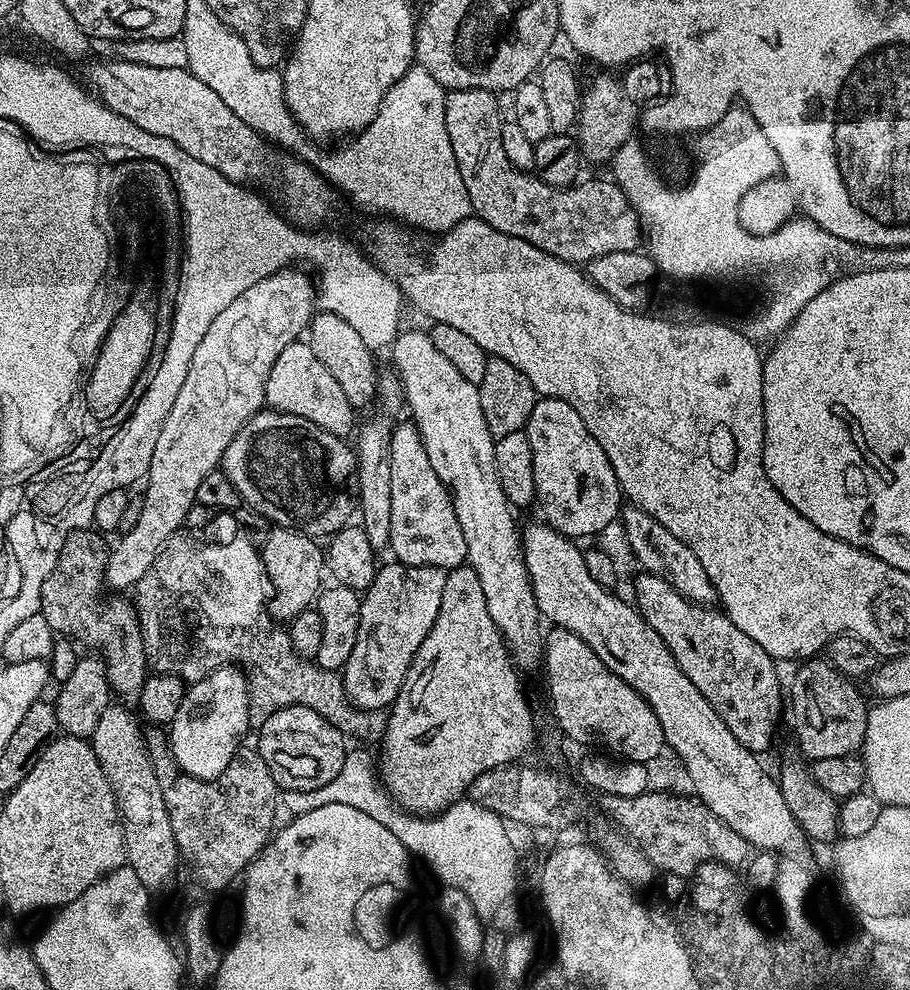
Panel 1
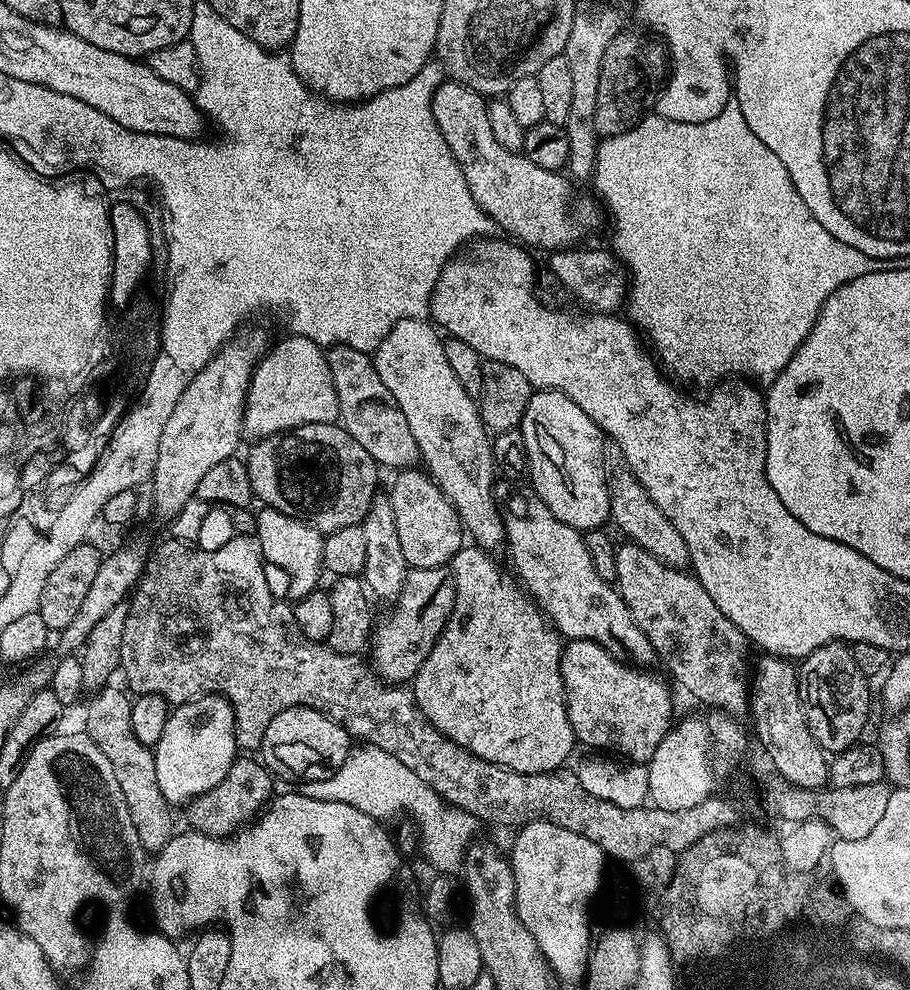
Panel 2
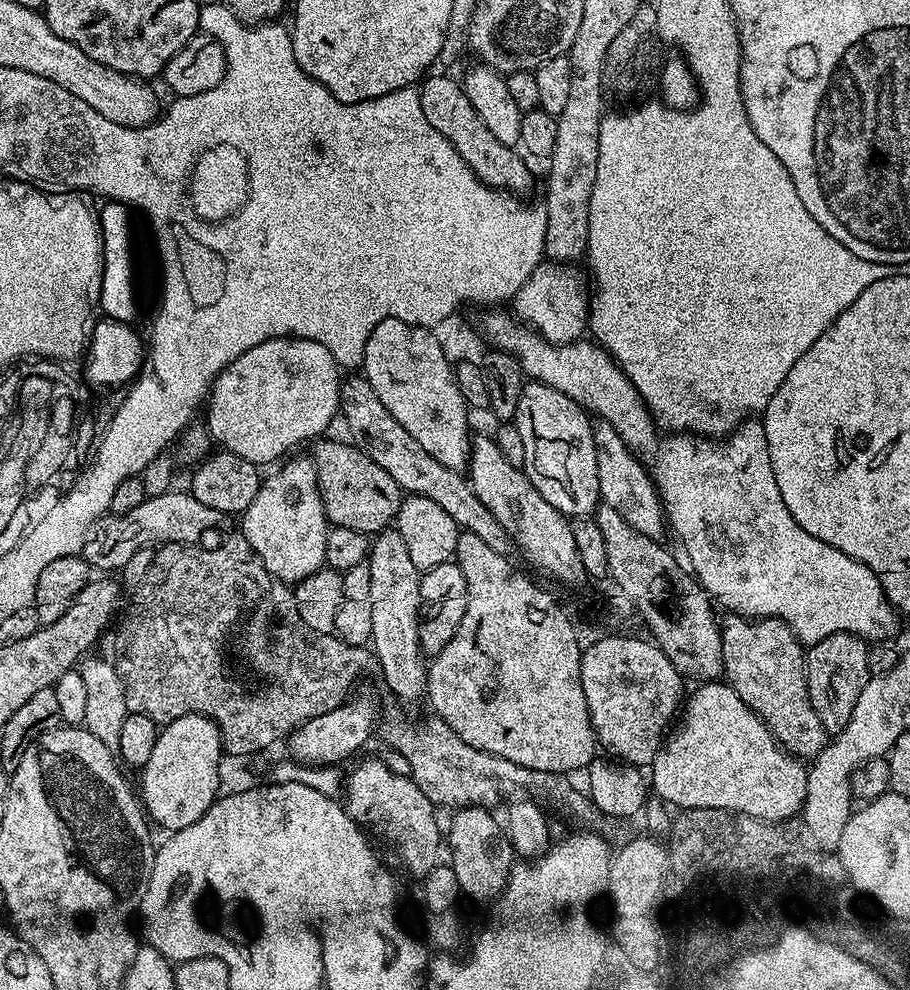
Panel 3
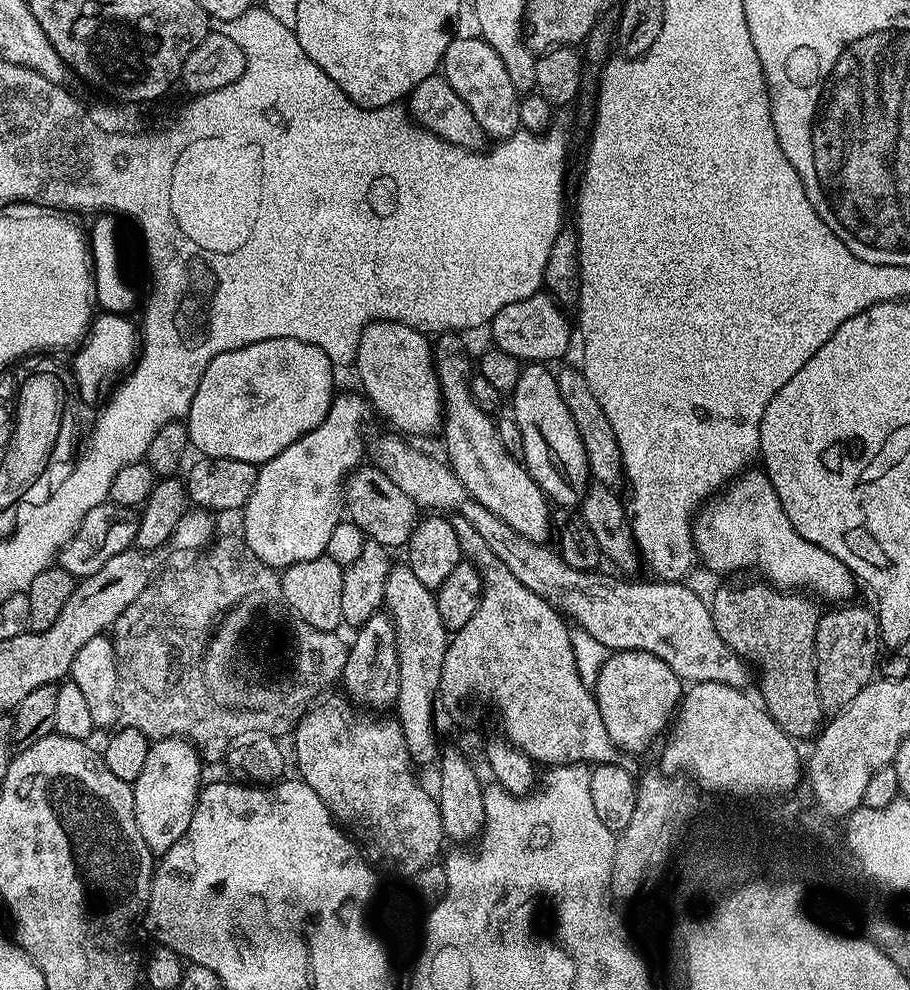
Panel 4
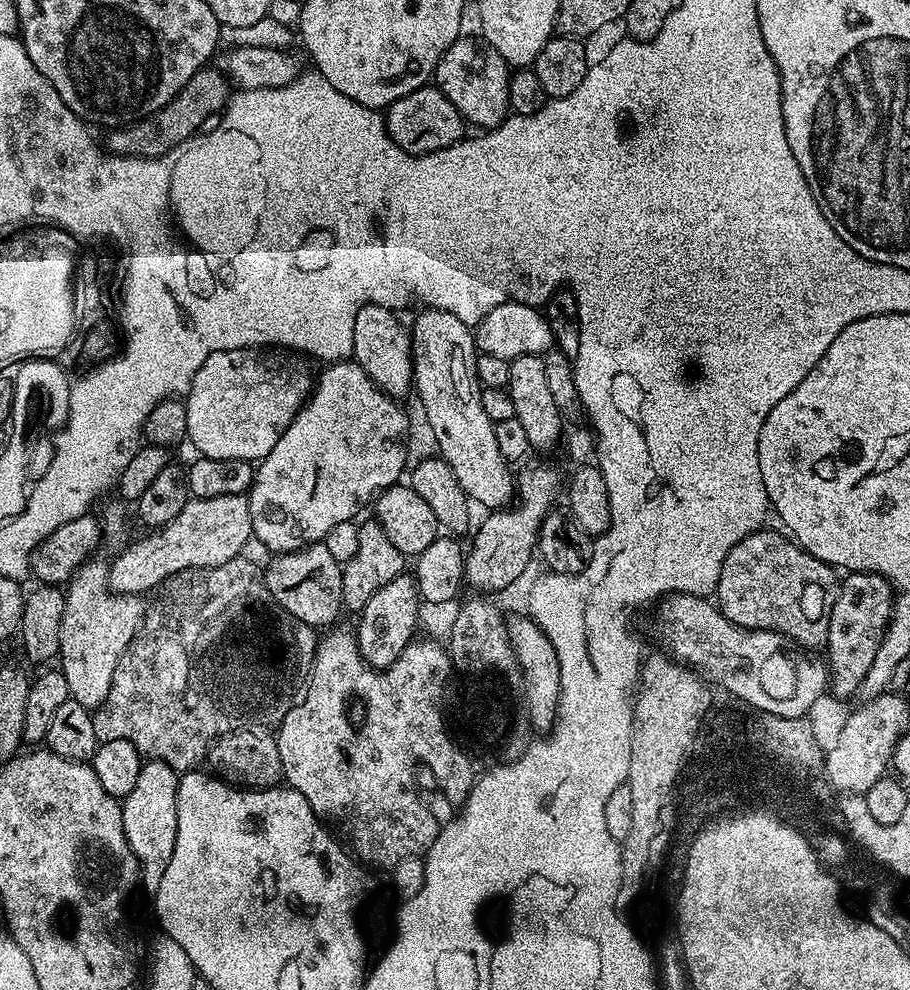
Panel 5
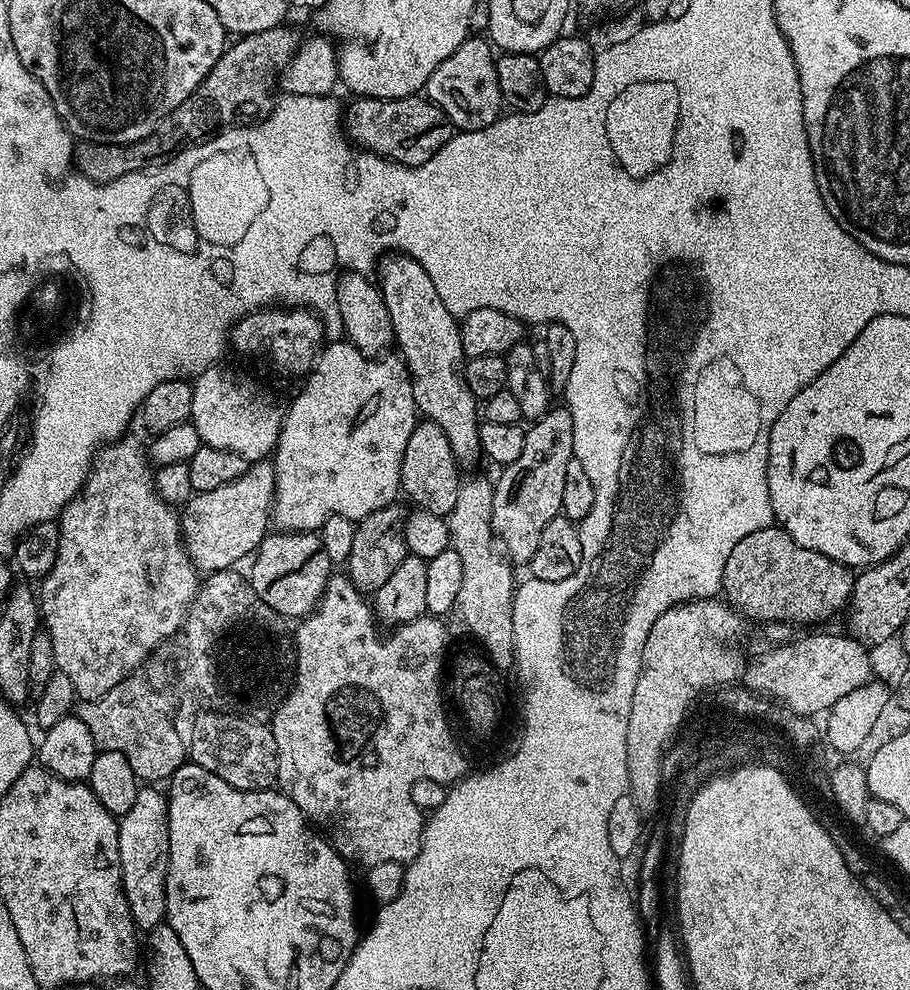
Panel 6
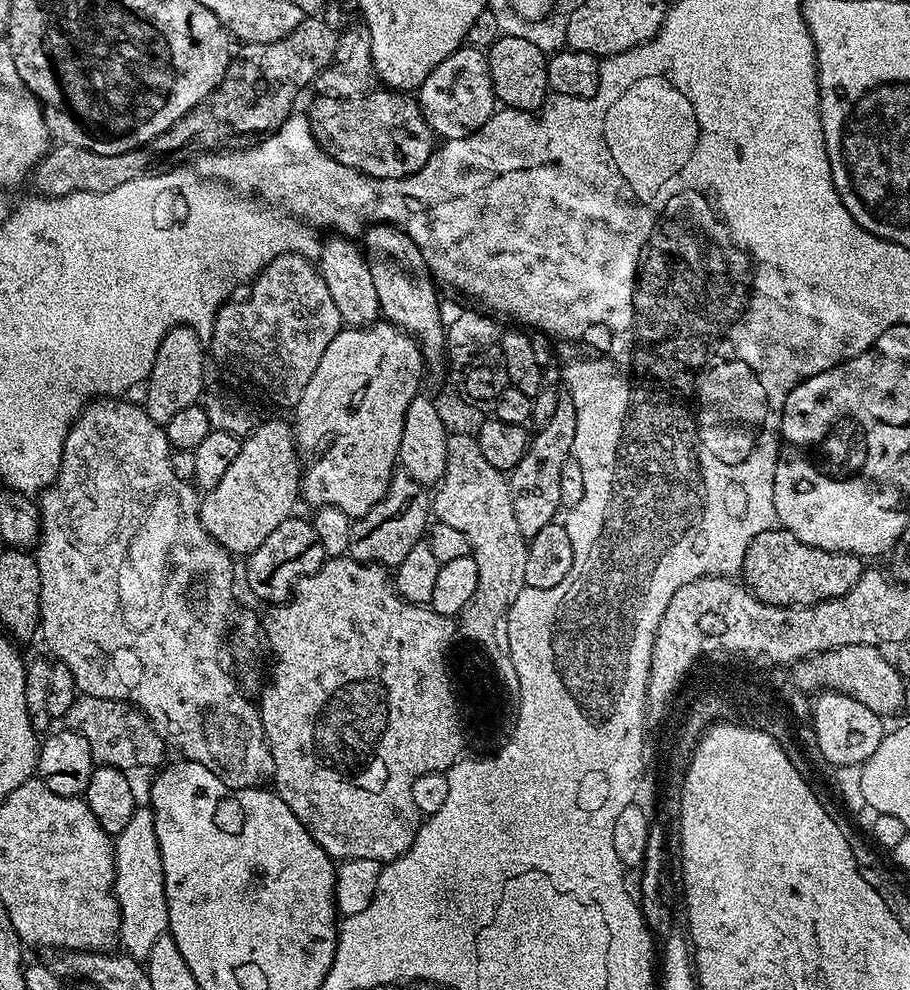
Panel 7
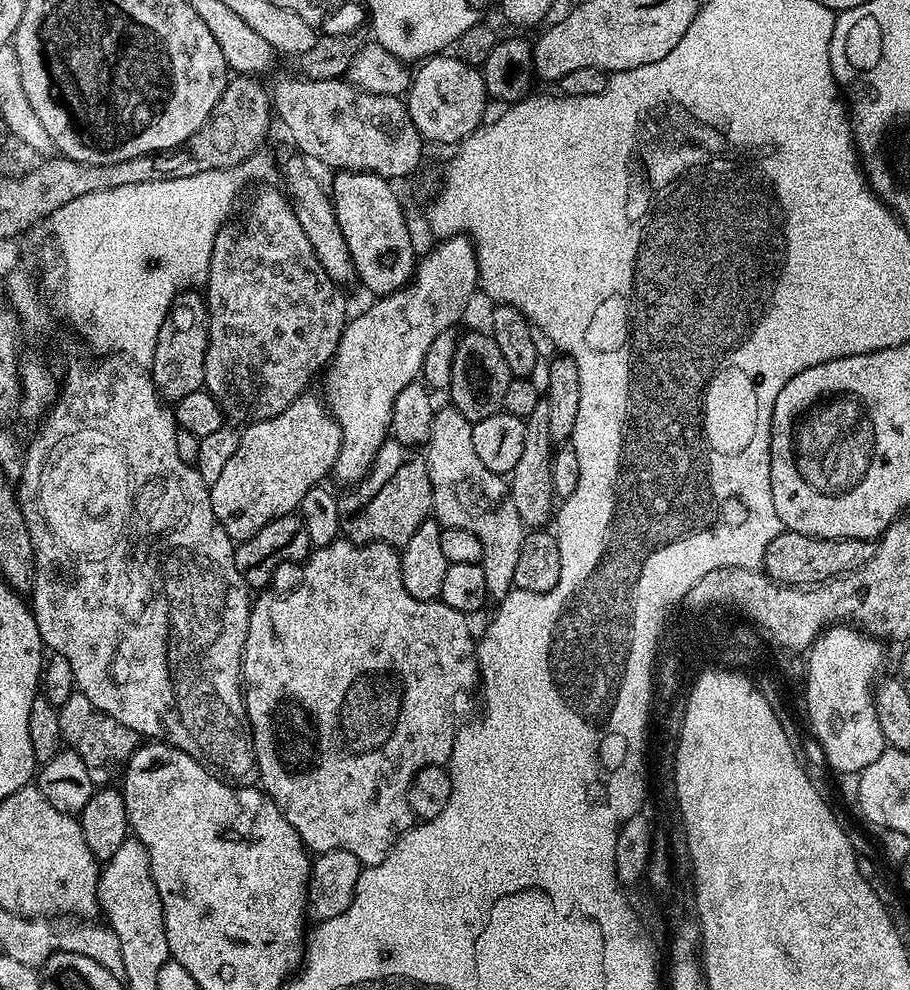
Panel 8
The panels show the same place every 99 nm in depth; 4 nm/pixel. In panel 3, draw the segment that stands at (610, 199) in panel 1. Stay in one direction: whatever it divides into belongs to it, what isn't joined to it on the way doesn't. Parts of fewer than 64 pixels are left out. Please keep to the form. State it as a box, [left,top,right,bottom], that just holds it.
[418,74,532,194]

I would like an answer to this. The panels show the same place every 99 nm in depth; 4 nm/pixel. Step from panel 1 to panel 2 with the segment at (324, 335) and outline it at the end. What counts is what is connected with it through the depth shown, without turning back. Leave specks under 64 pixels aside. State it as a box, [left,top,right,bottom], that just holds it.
[326,344,420,470]

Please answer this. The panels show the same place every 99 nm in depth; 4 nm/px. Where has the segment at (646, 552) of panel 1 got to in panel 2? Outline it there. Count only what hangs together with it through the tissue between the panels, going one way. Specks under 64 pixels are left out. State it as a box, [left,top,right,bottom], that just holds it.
[603,441,689,570]

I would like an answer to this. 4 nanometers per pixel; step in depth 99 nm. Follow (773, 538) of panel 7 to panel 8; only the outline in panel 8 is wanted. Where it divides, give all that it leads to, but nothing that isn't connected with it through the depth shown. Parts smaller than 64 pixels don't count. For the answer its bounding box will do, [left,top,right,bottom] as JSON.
[762,530,876,586]

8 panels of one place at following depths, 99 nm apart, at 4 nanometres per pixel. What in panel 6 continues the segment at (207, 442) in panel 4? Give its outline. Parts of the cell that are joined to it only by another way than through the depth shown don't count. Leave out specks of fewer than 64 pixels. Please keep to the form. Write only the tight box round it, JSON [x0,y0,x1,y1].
[191,366,282,462]

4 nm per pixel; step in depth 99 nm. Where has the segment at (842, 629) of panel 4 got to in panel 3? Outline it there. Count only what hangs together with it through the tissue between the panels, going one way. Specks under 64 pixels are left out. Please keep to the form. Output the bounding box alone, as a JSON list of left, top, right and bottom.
[806,632,869,734]

